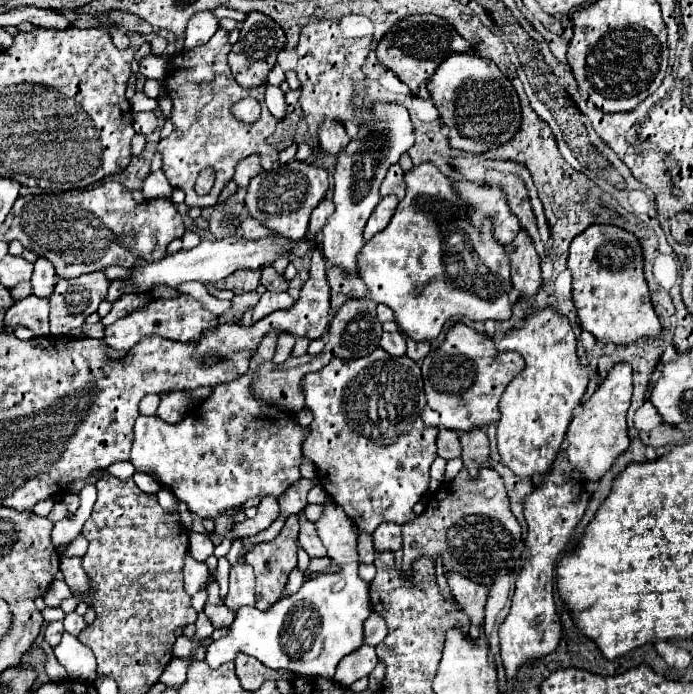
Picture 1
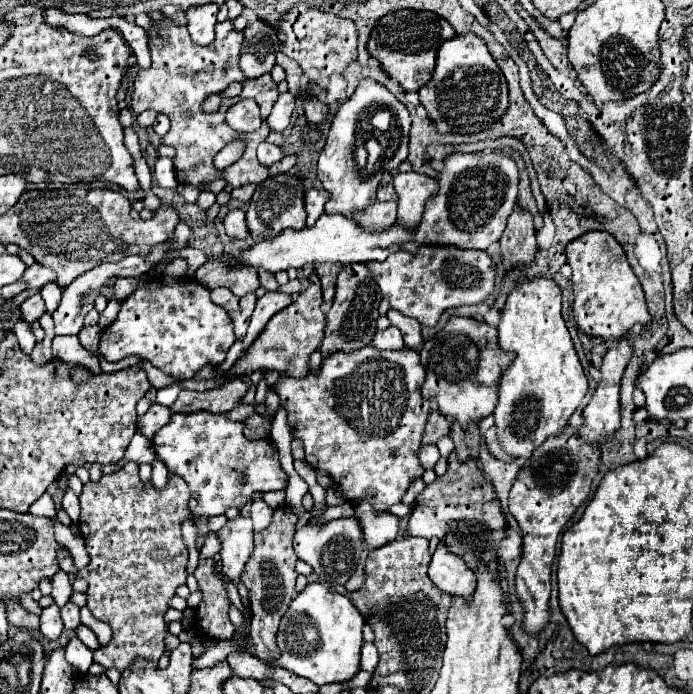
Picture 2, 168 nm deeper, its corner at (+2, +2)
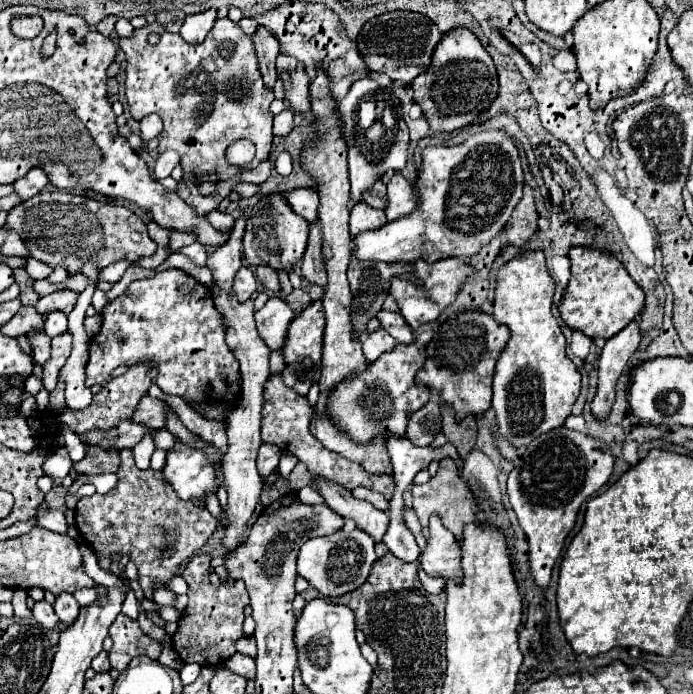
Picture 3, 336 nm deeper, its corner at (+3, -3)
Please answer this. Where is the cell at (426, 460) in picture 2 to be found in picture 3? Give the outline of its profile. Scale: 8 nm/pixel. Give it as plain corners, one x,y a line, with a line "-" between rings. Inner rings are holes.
388,435
386,441
386,449
392,457
392,465
394,465
394,483
396,483
396,491
392,497
392,503
398,505
398,499
402,497
400,491
406,491
406,487
412,483
414,475
428,467
430,461
440,461
444,457
458,457
458,451
454,445
446,443
440,449
432,449
432,447
416,447
414,443
410,443
406,437
400,435

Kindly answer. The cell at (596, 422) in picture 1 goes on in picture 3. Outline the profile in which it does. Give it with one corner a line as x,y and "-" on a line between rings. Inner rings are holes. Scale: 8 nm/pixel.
632,321
624,331
606,341
600,359
598,359
598,391
592,401
592,413
598,419
604,419
610,413
614,401
614,387
624,371
628,359
640,345
640,327

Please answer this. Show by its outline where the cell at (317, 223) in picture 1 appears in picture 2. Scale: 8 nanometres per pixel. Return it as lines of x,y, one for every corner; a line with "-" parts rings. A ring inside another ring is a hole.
311,188
305,192
305,208
307,208
307,226
313,226
315,220
323,214
323,206
329,200
327,190

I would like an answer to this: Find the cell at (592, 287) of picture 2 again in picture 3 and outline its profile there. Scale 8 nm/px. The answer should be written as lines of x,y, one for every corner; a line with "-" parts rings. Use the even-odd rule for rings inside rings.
572,247
568,251
572,263
572,277
560,301
560,317
570,329
578,329
588,337
604,337
620,333
644,307
644,293
628,275
624,265
606,249

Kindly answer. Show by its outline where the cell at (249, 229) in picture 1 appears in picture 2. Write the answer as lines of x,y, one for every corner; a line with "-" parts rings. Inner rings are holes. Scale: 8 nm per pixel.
231,210
225,216
225,232
231,238
247,238
249,236
249,230
247,230
247,224
245,224
245,212
243,210

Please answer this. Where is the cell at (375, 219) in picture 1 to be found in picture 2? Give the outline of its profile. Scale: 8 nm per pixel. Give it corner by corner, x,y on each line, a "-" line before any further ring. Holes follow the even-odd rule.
393,200
375,202
361,216
357,216
357,222
361,228
365,228
369,232
381,232
381,230
389,228
389,224
393,224
395,214
397,214
397,202
393,202

